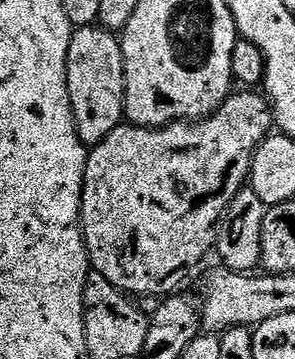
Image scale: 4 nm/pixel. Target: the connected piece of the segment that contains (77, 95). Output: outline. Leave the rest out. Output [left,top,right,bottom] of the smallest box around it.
[67,25,125,147]

